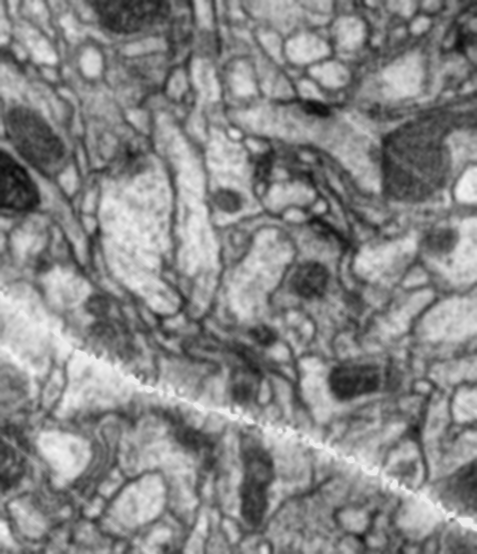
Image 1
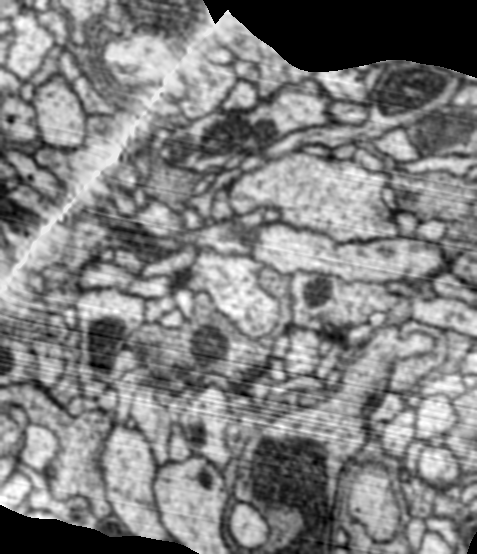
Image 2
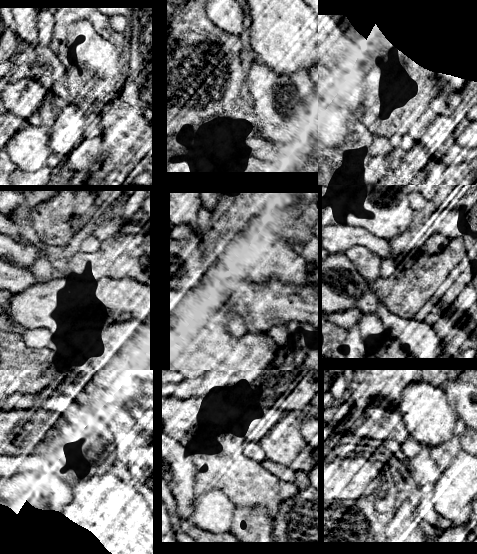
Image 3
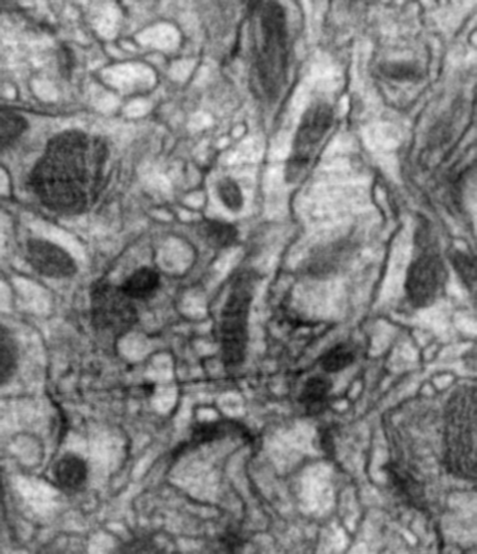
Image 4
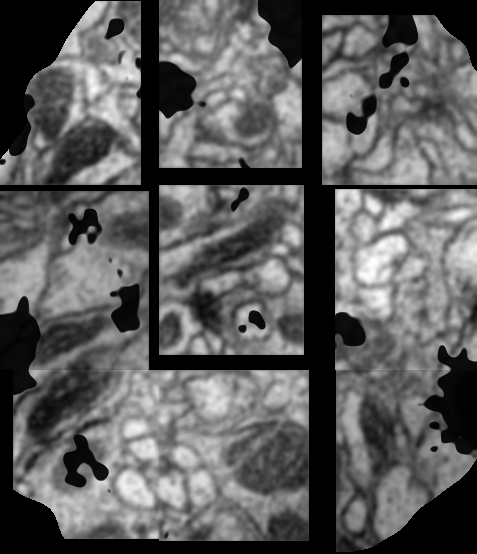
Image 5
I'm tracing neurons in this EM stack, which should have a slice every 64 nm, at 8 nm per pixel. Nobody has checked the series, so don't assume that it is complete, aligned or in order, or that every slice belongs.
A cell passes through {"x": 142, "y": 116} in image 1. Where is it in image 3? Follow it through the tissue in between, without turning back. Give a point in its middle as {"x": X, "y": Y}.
{"x": 41, "y": 337}

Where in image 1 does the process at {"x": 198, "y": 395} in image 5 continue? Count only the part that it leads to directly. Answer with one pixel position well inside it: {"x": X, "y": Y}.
{"x": 296, "y": 193}

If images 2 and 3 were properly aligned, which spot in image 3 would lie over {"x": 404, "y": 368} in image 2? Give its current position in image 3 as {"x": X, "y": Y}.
{"x": 64, "y": 197}

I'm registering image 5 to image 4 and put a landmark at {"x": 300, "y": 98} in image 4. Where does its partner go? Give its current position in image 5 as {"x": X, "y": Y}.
{"x": 56, "y": 365}

